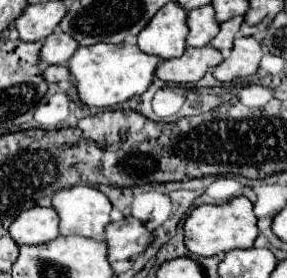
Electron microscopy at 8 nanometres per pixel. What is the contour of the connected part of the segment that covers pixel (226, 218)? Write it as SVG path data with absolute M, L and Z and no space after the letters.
M235 197L223 205L199 205L191 211L191 215L183 223L185 247L189 249L189 253L199 257L211 257L237 247L241 249L253 247L253 241L259 233L255 223L257 223L257 217L253 215L253 205L245 197Z

